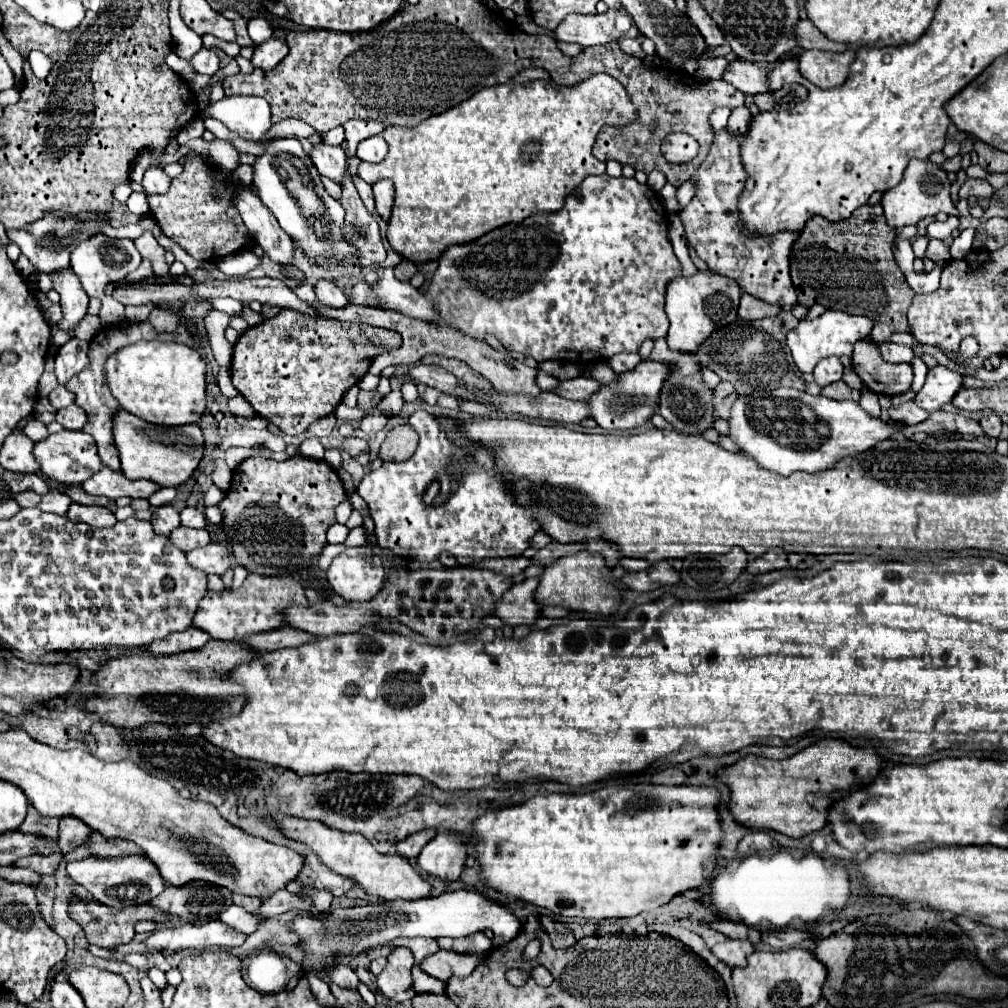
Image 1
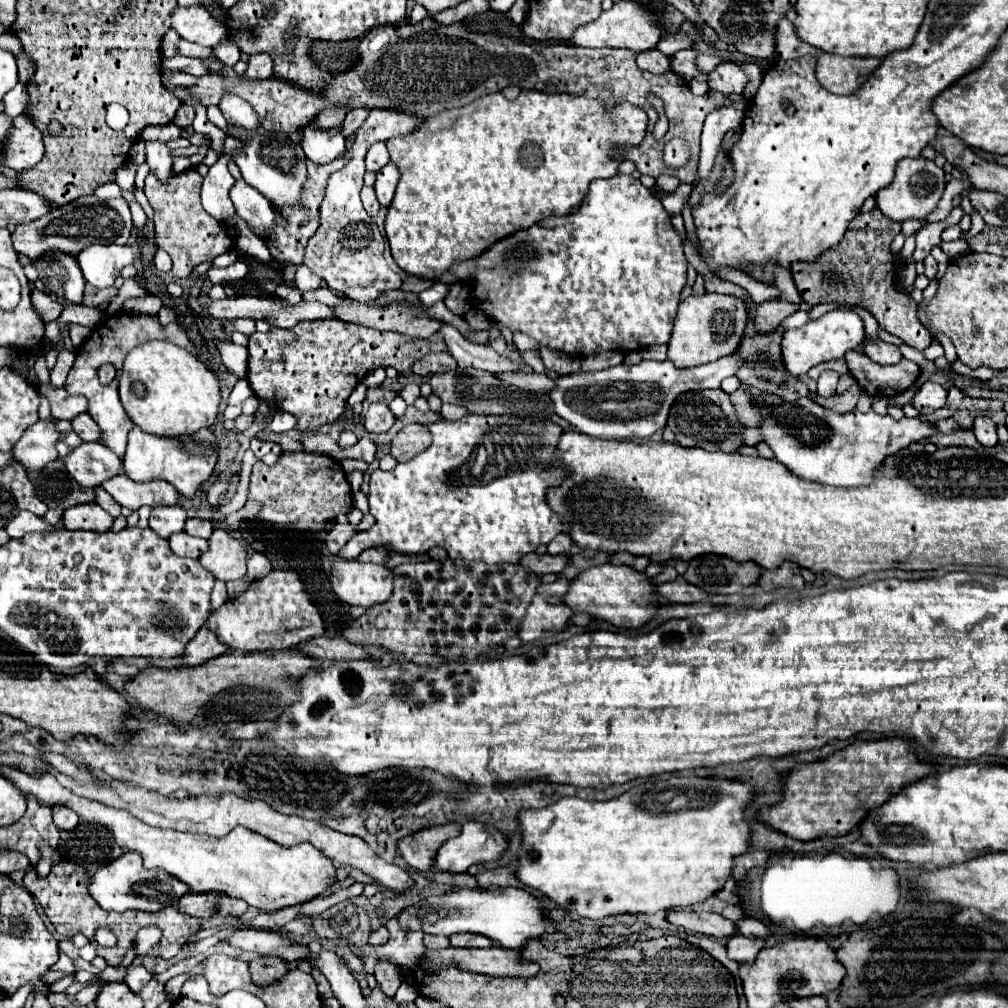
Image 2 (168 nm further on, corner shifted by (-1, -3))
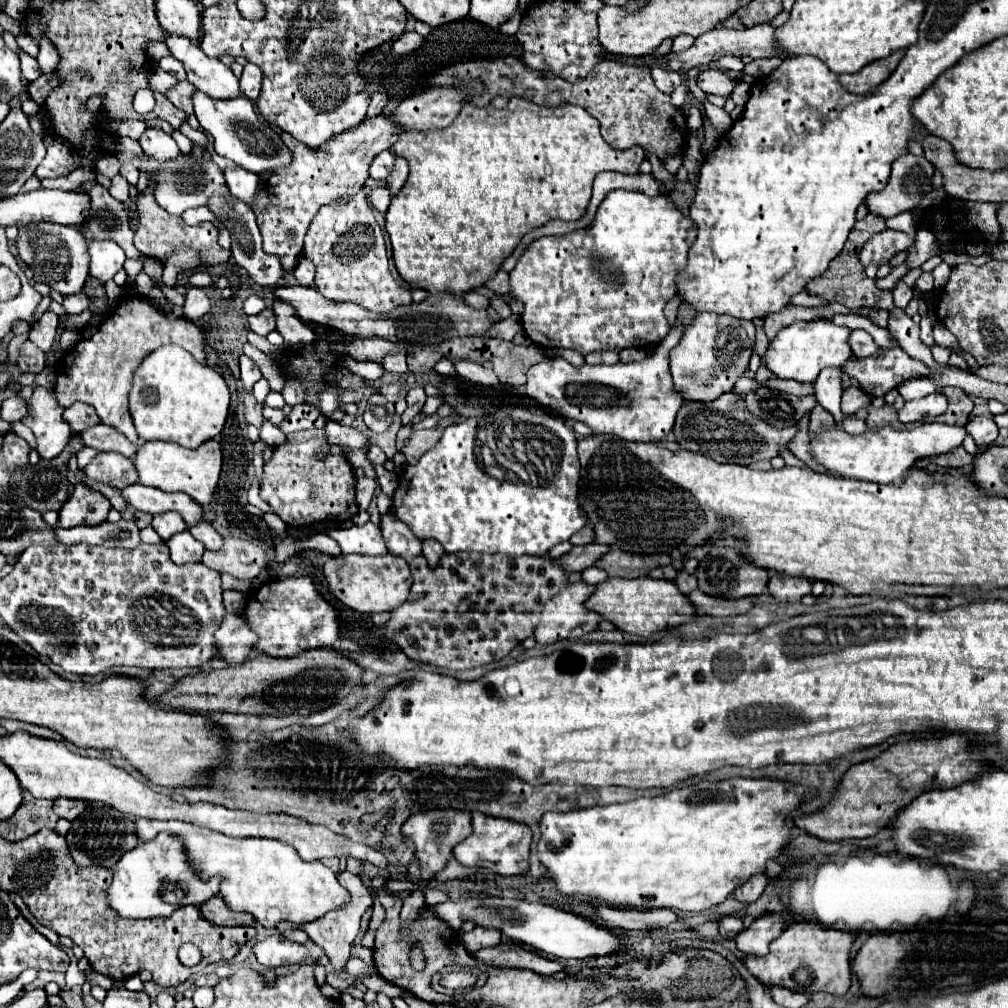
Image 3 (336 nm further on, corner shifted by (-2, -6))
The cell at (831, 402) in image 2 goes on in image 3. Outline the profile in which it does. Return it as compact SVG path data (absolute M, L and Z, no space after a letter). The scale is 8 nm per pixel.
M846 418L844 420L844 430L850 434L850 436L858 436L866 430L866 422L864 420L858 420L858 418Z

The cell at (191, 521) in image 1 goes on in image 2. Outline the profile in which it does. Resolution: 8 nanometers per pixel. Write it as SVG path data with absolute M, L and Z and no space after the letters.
M187 519L185 521L185 533L209 539L213 533L213 523L207 519Z

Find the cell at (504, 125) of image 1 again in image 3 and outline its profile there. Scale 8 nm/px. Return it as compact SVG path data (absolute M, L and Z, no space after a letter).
M510 98L508 106L502 110L496 110L494 106L464 106L462 112L456 116L456 120L444 128L444 130L428 130L428 132L418 132L418 130L408 130L400 136L400 140L394 146L394 154L402 156L408 160L410 164L410 176L406 180L406 184L402 186L402 190L392 198L392 204L386 212L386 230L390 234L392 240L392 250L394 250L394 262L396 268L400 272L400 276L408 282L414 284L430 294L454 294L454 296L462 296L474 288L482 288L490 278L494 278L494 274L498 272L498 268L502 266L502 262L514 252L514 248L520 244L522 236L534 228L544 226L550 218L560 218L560 220L580 220L586 214L586 208L590 204L592 198L592 180L598 172L602 170L612 170L612 172L622 172L622 174L640 174L640 164L646 158L644 150L634 146L628 150L616 150L612 146L608 146L608 142L600 136L600 126L598 120L592 118L584 108L580 106L558 106L558 108L546 108L546 106L538 106L530 100L524 98Z

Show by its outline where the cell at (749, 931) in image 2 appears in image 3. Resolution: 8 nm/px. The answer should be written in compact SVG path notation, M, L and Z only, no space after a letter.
M722 916L718 920L718 932L722 938L734 938L736 934L740 934L744 928L742 920L738 916Z

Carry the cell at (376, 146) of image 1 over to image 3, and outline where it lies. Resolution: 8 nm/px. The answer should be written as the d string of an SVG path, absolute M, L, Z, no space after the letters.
M384 150L374 158L374 162L370 166L370 176L374 180L386 180L388 174L392 172L392 168L394 168L394 154L390 150Z

